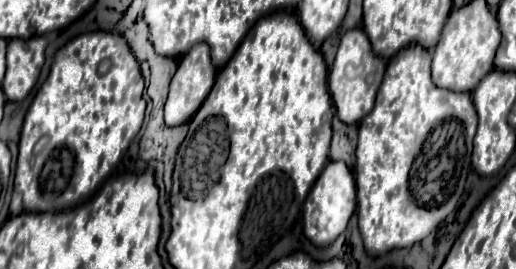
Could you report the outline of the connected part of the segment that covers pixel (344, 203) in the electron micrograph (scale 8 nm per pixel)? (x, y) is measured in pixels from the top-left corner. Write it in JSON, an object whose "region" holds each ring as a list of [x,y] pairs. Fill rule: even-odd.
{"region":[[[328,162],[304,202],[304,234],[306,234],[306,238],[320,248],[334,244],[338,240],[338,236],[346,230],[354,210],[356,210],[356,184],[354,184],[354,178],[352,178],[348,166],[344,162]]]}

